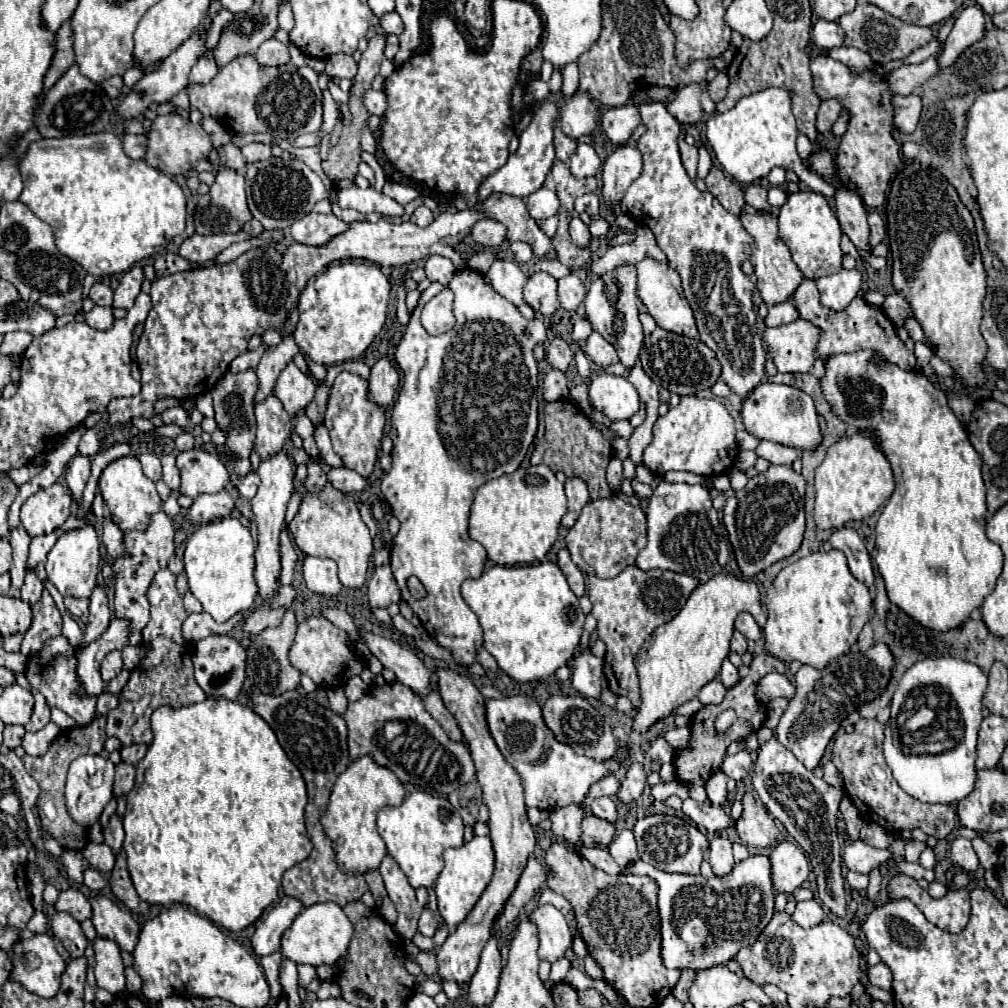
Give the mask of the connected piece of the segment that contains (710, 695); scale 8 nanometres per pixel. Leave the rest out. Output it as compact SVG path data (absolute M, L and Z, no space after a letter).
M713 679L699 691L697 697L703 705L719 705L725 699L725 693L727 693L727 687L719 679Z

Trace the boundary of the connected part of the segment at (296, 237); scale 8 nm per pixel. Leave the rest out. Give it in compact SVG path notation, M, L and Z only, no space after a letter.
M309 213L301 221L295 221L289 227L289 235L297 243L303 243L309 247L321 247L321 245L327 245L333 237L345 233L347 229L349 229L349 223L341 221L333 213L329 215Z

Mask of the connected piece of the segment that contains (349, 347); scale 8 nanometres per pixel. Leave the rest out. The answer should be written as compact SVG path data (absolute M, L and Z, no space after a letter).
M333 263L329 265L323 273L315 277L315 281L309 281L307 287L299 295L299 323L293 331L293 337L301 353L309 357L313 363L325 365L325 367L341 365L345 361L361 357L385 325L389 291L391 291L389 279L381 273L377 265L371 265L371 263Z

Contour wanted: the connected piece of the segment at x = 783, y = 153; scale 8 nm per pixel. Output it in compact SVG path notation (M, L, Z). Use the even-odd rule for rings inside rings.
M765 89L753 95L747 95L737 101L733 109L727 113L715 113L707 119L705 123L705 137L709 147L715 153L717 163L727 171L733 179L737 179L743 185L751 185L763 177L769 175L773 167L783 167L791 169L799 175L801 183L805 183L811 191L825 195L831 199L835 195L835 185L827 183L823 177L811 173L809 169L803 167L795 141L797 141L797 127L795 127L795 117L791 113L791 97L785 89Z

